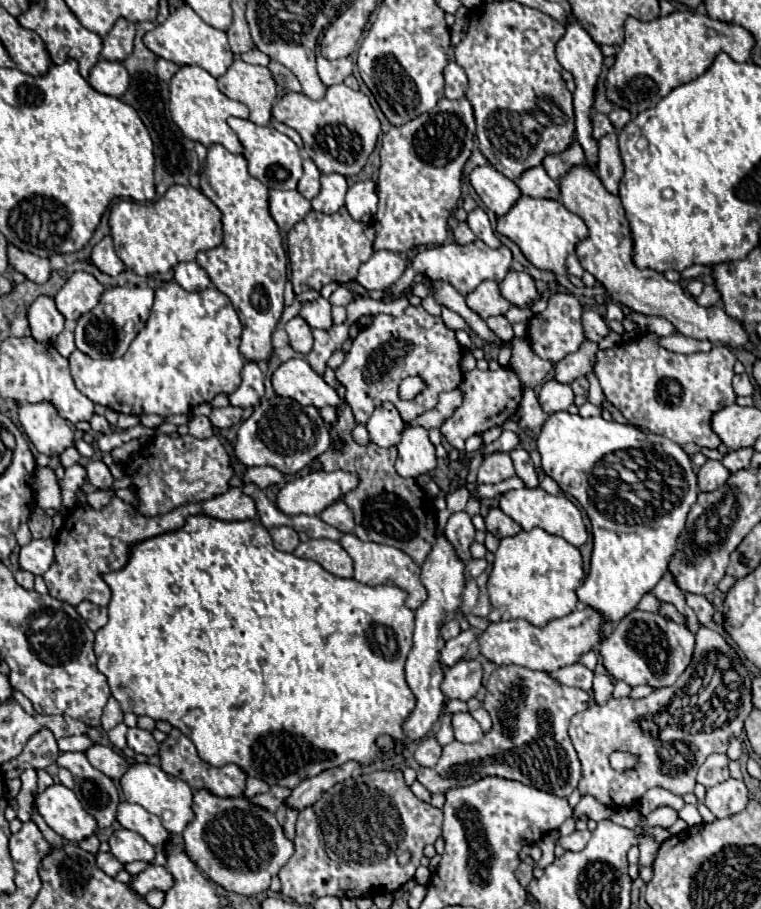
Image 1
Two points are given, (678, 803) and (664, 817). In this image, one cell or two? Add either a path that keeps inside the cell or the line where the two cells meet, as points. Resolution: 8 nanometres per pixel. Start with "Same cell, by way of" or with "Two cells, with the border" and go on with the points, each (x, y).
Two cells, with the border (647, 817), (650, 815), (650, 812), (653, 812), (656, 808), (661, 807), (670, 807), (678, 811)

